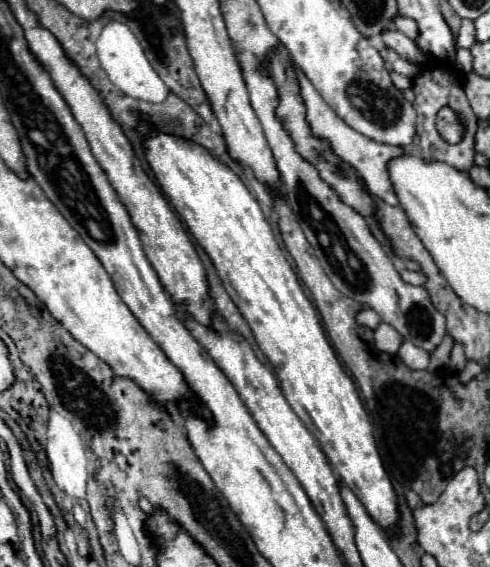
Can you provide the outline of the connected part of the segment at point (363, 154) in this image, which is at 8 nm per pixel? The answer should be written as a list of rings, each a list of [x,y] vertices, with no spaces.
[[[295,68],[297,76],[299,76],[299,84],[301,84],[301,94],[305,98],[305,104],[307,104],[307,120],[311,124],[311,130],[315,136],[319,138],[325,138],[331,142],[331,148],[337,156],[341,156],[347,164],[351,164],[359,176],[365,180],[369,192],[373,192],[373,196],[377,196],[379,200],[391,204],[391,206],[397,206],[399,200],[393,192],[393,186],[389,182],[389,172],[387,172],[387,160],[395,158],[395,156],[401,156],[403,154],[403,148],[397,148],[397,146],[389,146],[389,144],[381,144],[381,142],[375,142],[359,132],[355,132],[351,126],[347,126],[327,104],[325,100],[319,96],[319,92],[313,88],[313,84],[307,80],[307,76]]]

